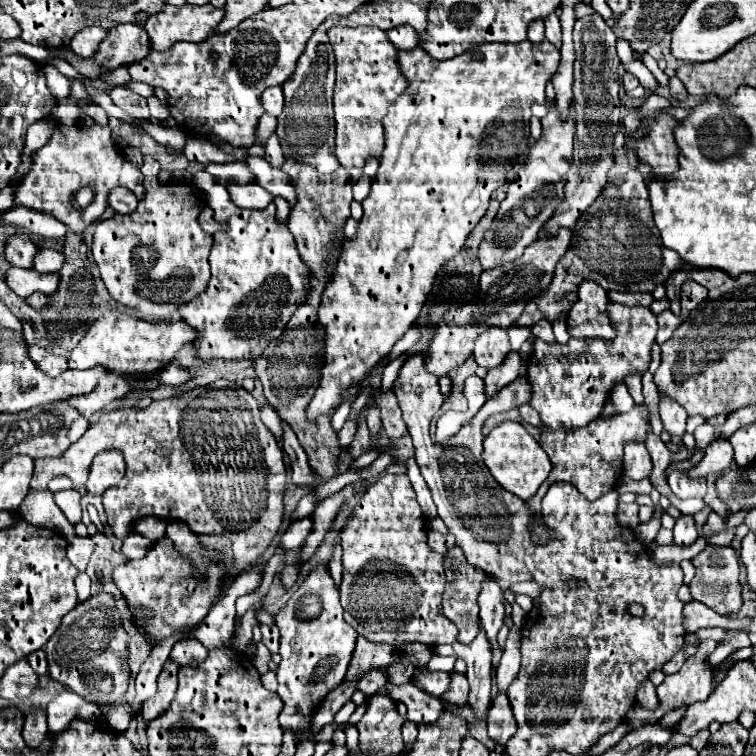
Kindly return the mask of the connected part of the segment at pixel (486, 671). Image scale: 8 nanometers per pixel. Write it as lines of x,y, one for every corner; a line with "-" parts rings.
479,631
477,639
469,645
451,643
451,645
437,645
433,647
435,655
457,655
467,663
467,679
469,679
469,705
475,713
475,719
485,719
485,711
491,705
491,649
489,641

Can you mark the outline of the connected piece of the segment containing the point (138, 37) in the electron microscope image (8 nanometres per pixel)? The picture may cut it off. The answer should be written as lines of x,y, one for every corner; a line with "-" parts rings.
125,23
125,25
113,27
107,33
107,37
101,41
99,49
91,57
84,59
71,49
62,52
62,56
81,75
93,79
93,77
99,77
101,67
115,69
115,67
121,67
121,65
131,65
135,61
141,61
147,55
147,51
151,51
151,43
149,43
145,27

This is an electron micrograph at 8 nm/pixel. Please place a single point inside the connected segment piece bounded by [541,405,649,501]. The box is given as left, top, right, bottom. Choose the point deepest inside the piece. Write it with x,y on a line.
591,458

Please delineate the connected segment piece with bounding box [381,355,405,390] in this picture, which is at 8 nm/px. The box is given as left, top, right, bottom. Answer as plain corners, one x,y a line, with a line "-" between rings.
401,355
401,357
395,357
395,359
385,367
381,381
381,387
383,390
388,390
393,387
393,381
397,378
397,373
399,373
403,361
405,361
405,357

